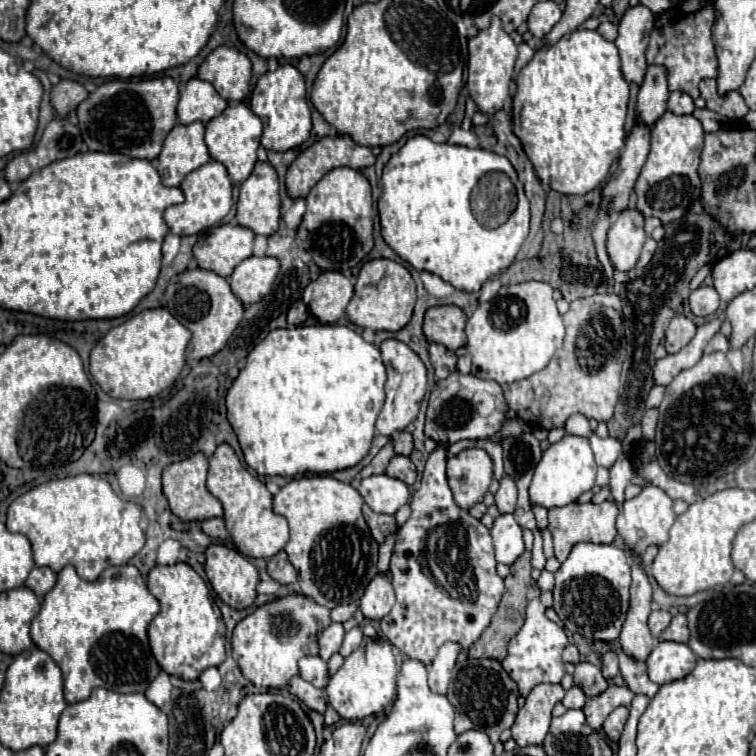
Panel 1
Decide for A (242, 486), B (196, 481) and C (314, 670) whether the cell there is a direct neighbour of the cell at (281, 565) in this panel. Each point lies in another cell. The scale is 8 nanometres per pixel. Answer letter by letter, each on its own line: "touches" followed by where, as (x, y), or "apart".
A: touches (274, 554)
B: apart
C: apart

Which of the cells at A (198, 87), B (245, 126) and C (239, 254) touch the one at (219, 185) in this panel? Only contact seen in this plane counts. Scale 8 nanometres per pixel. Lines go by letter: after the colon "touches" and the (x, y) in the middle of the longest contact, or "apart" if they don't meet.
A: apart
B: touches (226, 169)
C: touches (210, 228)

